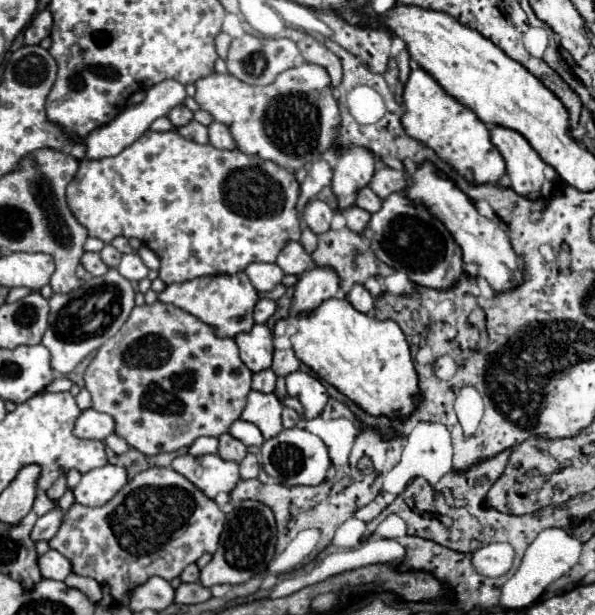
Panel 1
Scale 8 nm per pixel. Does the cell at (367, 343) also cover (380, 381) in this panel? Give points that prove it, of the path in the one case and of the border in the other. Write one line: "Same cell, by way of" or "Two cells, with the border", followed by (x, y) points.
Same cell, by way of (378, 376)

